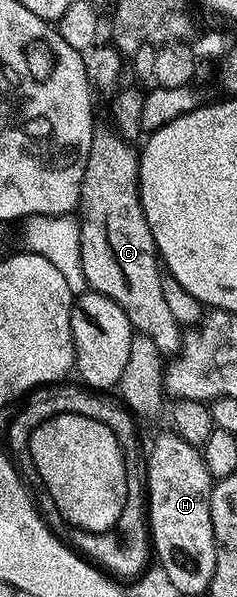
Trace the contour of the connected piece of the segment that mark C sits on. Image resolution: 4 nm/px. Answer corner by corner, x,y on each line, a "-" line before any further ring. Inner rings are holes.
96,128
91,139
91,150
87,152
83,181
79,185
77,220
85,279
94,292
113,299
113,303
122,307
131,321
132,330
149,335
160,351
169,355
178,350
181,344
181,325
174,321
161,291
161,258
143,214
143,202
139,199
139,153
131,146
134,144
130,140
124,139
114,128
111,129

